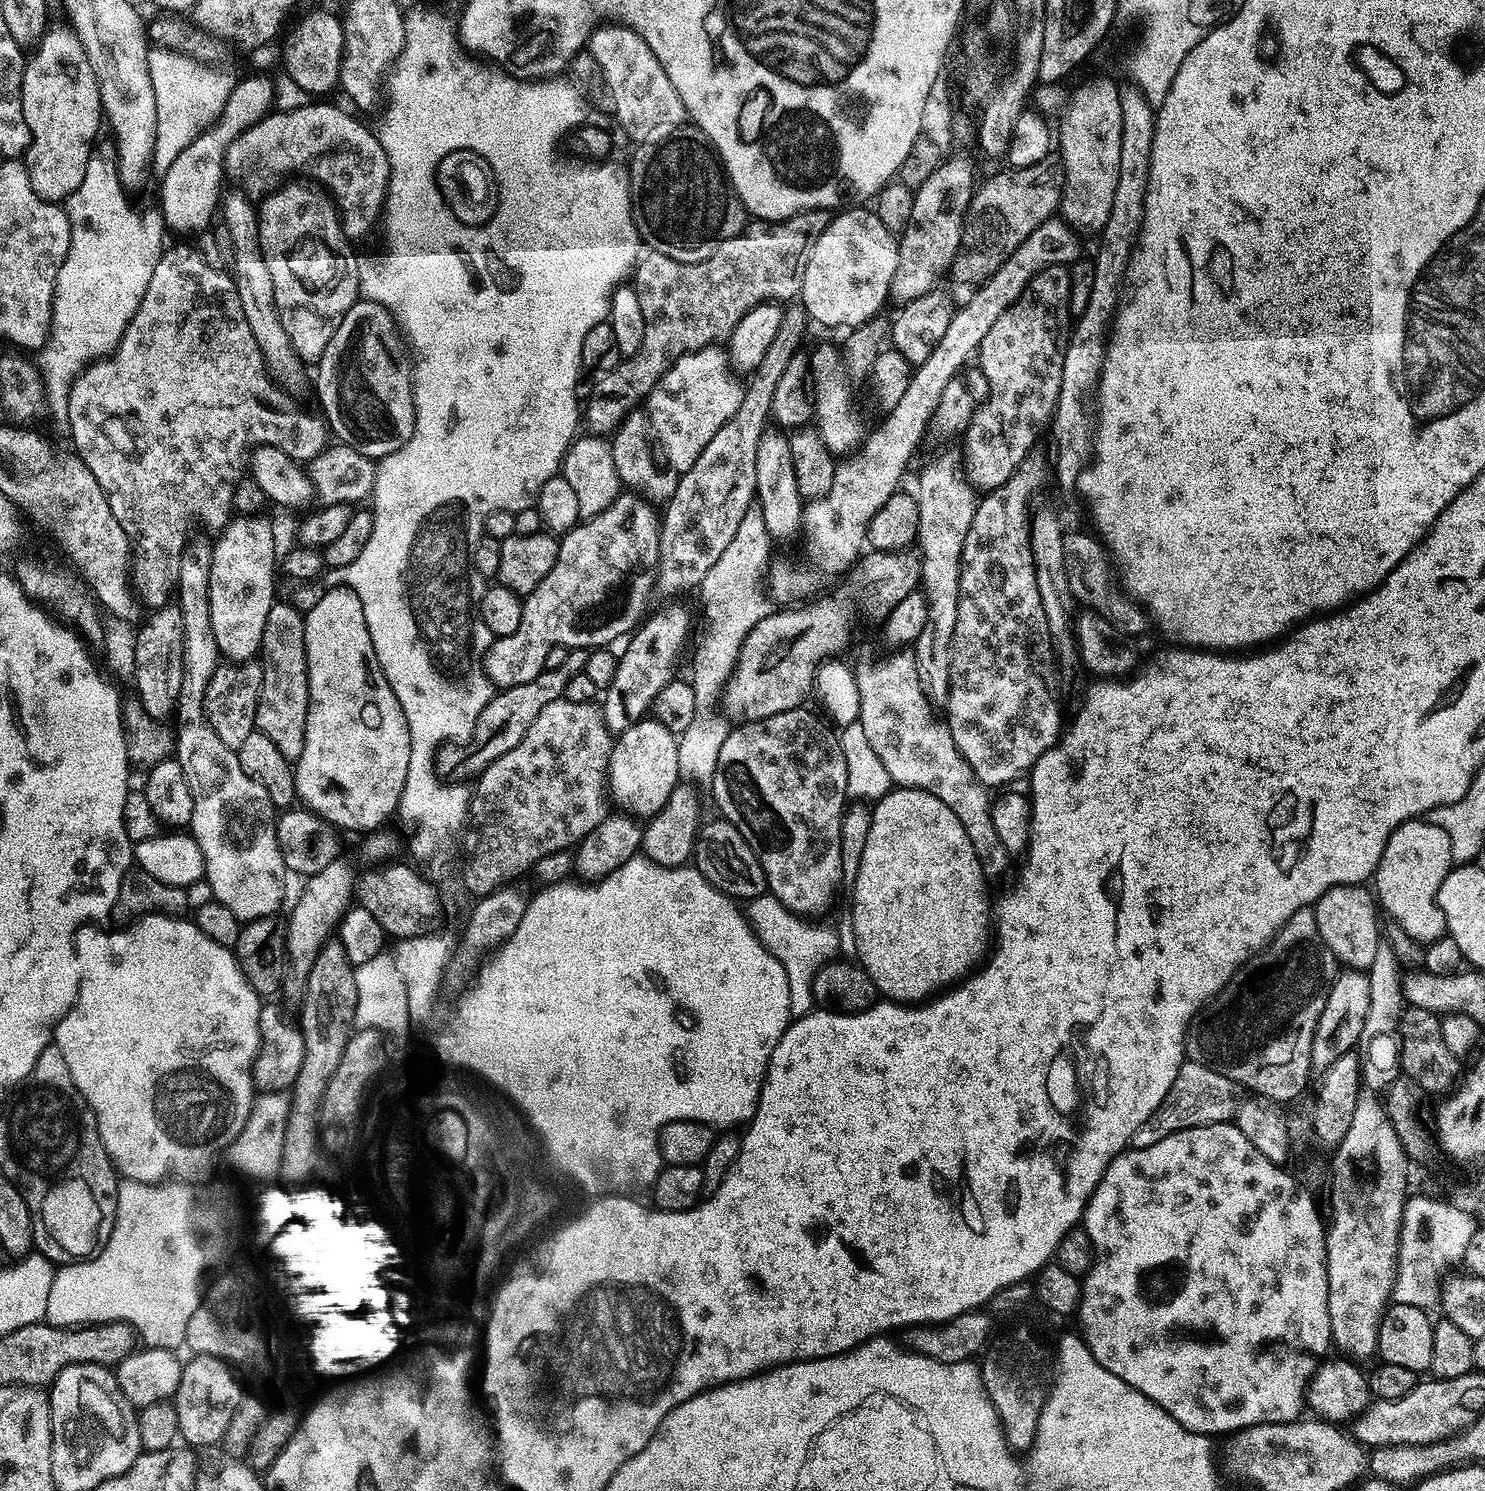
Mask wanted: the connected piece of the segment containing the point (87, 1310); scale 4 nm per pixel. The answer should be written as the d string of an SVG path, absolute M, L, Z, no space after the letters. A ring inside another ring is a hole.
M121 1179L116 1190L116 1221L112 1227L110 1238L107 1239L102 1249L92 1257L65 1263L68 1265L60 1266L55 1271L48 1295L45 1321L59 1328L67 1328L121 1320L136 1329L137 1337L147 1347L179 1349L186 1338L186 1326L190 1326L190 1318L194 1318L194 1310L198 1310L200 1305L202 1285L205 1283L205 1279L200 1277L200 1268L204 1268L204 1264L200 1264L200 1240L196 1240L196 1236L192 1236L192 1232L188 1232L188 1224L192 1224L192 1220L188 1220L188 1200L184 1200L184 1204L180 1204L180 1182L147 1184L137 1180Z

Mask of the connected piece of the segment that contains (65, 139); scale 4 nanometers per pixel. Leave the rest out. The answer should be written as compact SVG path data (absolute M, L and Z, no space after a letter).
M49 27L33 52L36 53L27 57L22 78L22 114L26 118L26 126L32 139L28 144L28 151L22 157L22 163L30 174L30 186L34 186L34 194L52 204L60 204L67 201L68 196L78 190L78 186L82 186L86 166L94 155L92 143L100 132L100 124L102 128L98 82L94 78L94 70L90 70L86 50L71 27Z

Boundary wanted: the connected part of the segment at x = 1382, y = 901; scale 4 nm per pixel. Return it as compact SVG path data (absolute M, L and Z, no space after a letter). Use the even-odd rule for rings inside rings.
M1426 818L1407 820L1390 834L1376 867L1374 895L1379 907L1388 911L1387 919L1391 923L1400 926L1420 944L1433 944L1446 932L1446 918L1436 899L1442 882L1453 867L1450 834Z

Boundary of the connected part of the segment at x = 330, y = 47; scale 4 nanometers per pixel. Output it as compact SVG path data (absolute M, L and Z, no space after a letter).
M308 12L292 29L285 31L284 68L304 92L324 92L340 83L340 62L344 49L344 25L332 12Z

